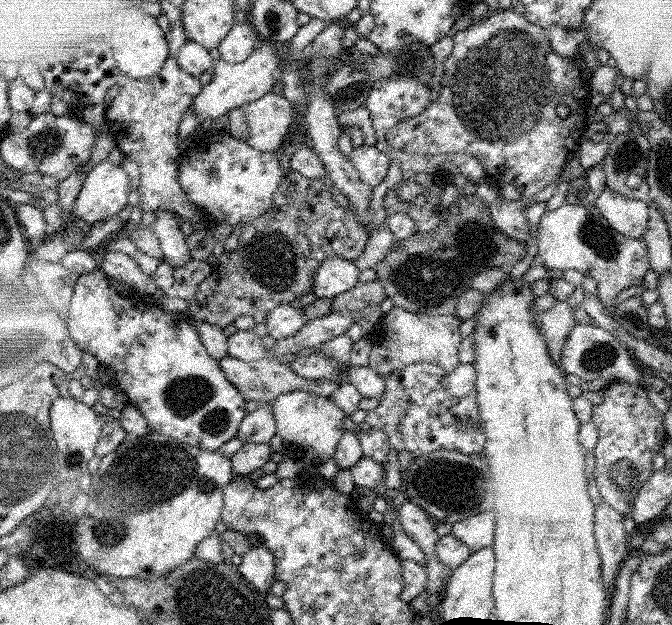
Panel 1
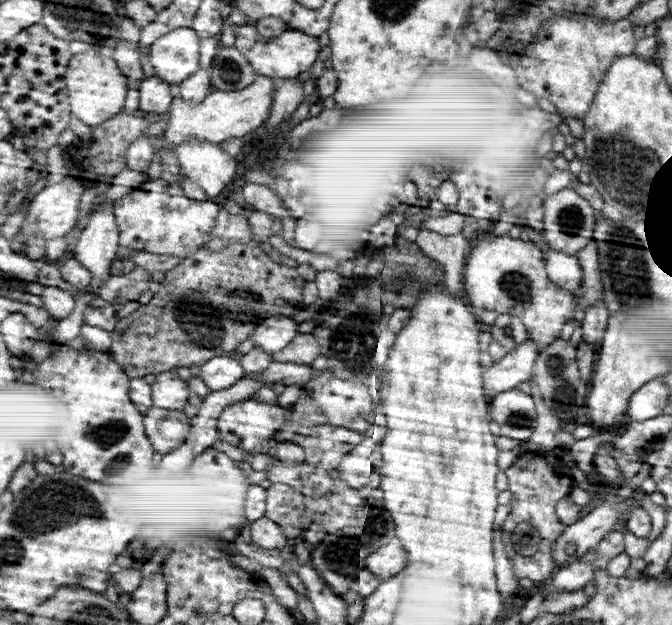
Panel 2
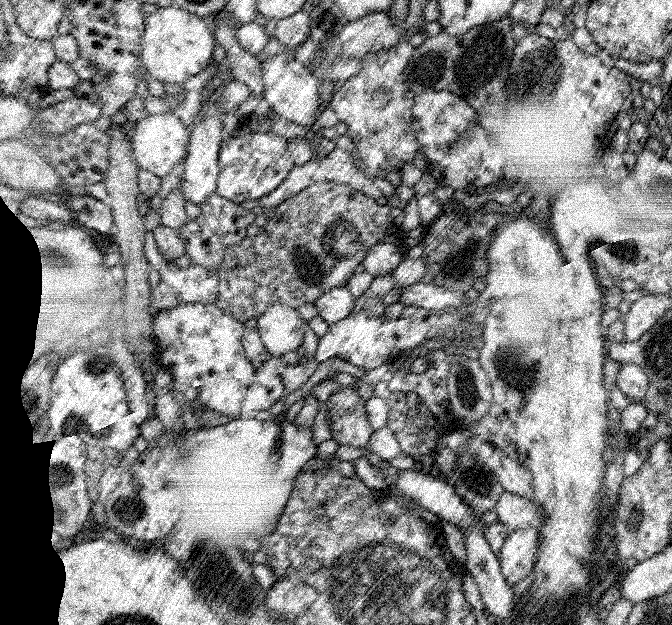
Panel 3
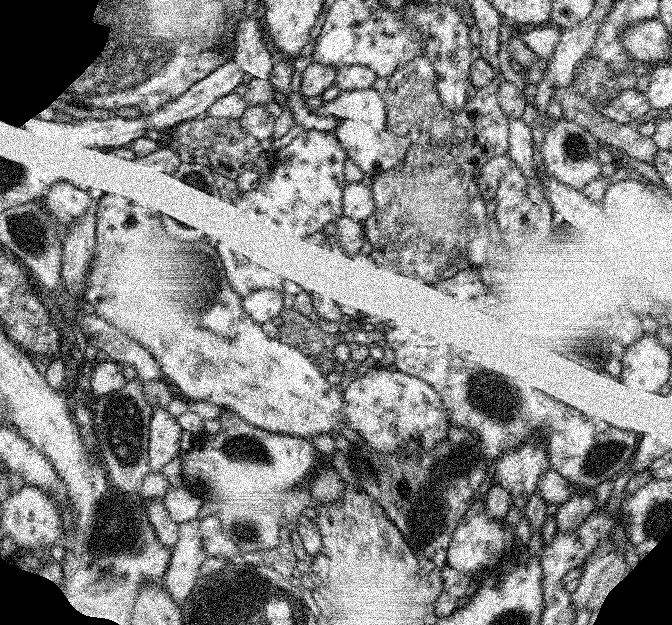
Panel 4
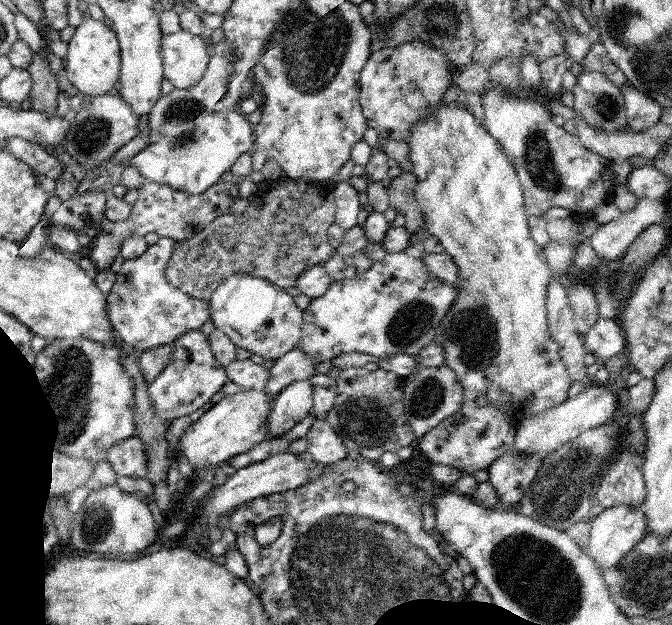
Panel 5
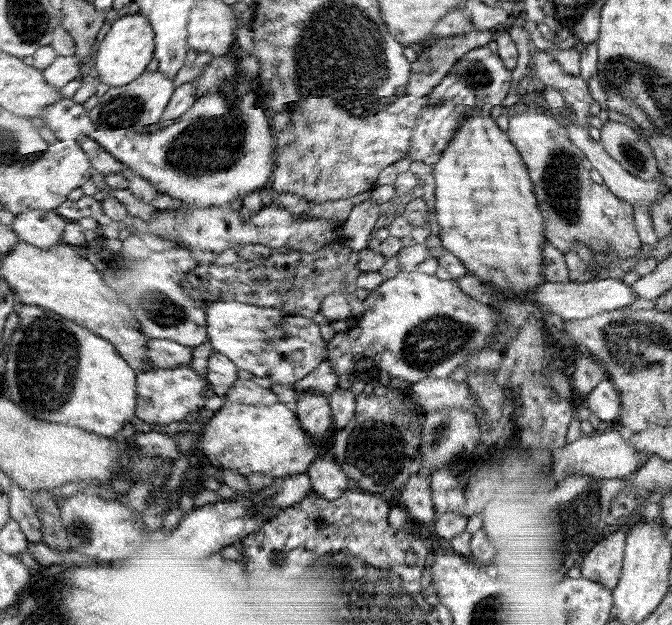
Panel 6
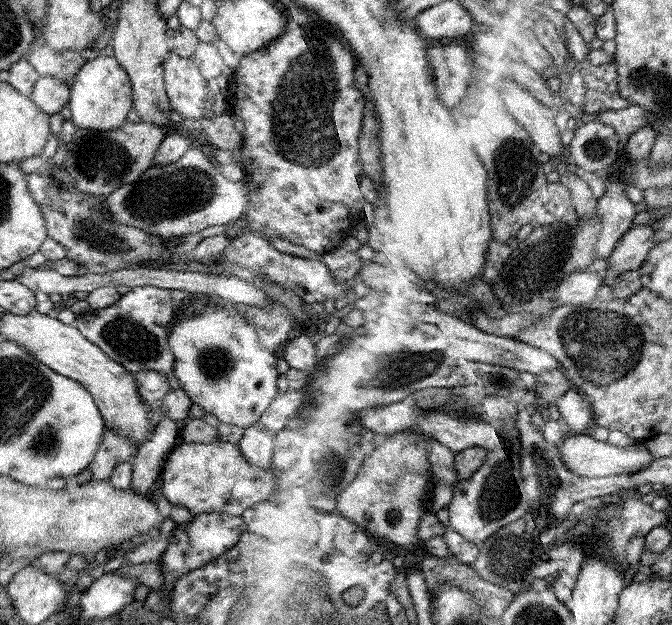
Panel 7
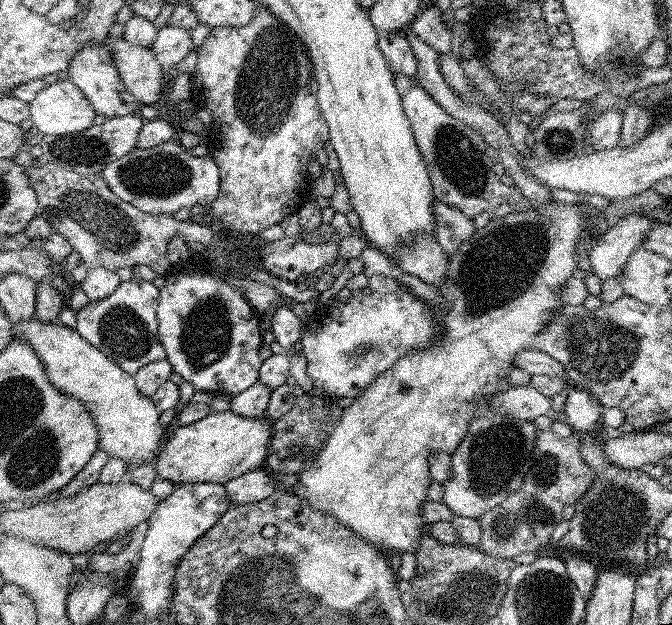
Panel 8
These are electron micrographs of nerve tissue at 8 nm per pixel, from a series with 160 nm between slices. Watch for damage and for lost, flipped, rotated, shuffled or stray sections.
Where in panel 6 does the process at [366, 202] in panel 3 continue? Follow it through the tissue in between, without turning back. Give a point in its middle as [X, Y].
[285, 280]

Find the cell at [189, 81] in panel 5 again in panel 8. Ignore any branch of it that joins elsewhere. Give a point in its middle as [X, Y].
[139, 68]

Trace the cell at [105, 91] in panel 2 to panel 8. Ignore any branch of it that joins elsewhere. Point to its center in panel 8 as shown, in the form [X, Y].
[62, 111]

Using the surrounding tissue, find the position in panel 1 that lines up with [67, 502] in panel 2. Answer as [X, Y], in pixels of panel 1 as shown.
[161, 466]

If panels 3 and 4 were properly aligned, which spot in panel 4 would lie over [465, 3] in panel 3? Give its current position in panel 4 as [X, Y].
[483, 531]

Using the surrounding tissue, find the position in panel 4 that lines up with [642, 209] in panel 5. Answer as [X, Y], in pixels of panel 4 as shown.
[162, 495]

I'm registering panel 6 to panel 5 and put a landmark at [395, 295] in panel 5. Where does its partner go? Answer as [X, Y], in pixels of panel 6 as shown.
[413, 313]

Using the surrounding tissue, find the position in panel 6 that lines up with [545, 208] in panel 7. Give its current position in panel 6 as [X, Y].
[592, 208]

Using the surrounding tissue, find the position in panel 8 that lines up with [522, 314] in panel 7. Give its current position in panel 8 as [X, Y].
[500, 310]

